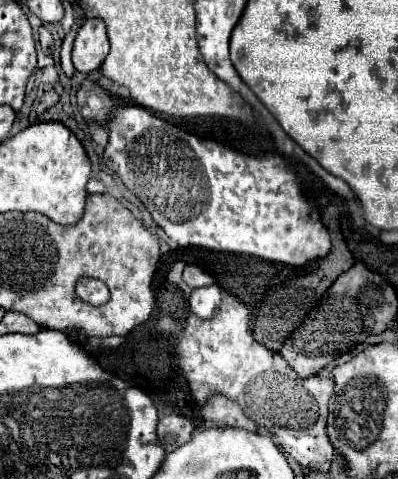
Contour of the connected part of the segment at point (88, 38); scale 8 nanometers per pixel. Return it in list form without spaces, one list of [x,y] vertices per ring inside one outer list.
[[[86,19],[78,29],[72,47],[72,63],[76,71],[90,73],[102,65],[108,55],[108,35],[100,19]]]

